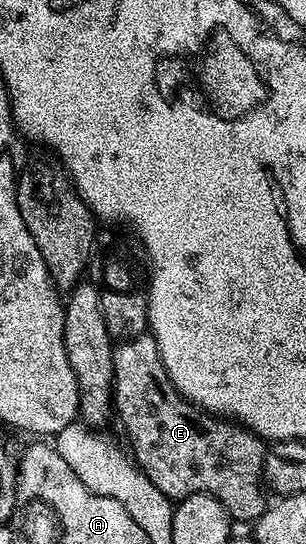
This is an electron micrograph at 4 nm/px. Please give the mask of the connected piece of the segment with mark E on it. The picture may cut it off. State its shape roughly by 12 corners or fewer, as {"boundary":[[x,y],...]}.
{"boundary":[[152,333],[114,345],[113,405],[163,496],[263,516],[266,443],[171,384]]}

